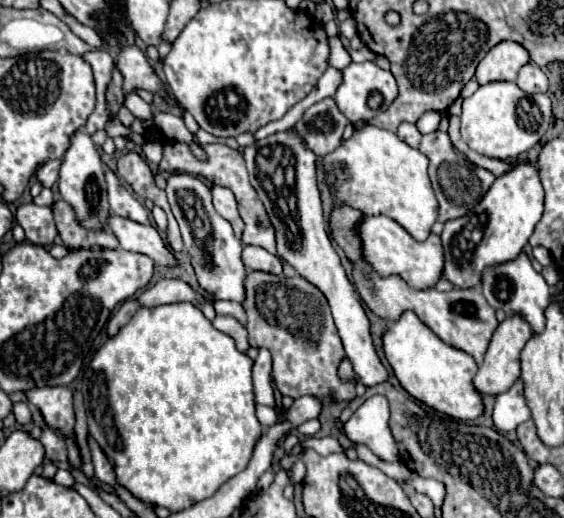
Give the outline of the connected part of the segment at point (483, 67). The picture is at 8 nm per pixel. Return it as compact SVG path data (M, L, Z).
M504 40L496 44L488 54L480 60L476 68L478 84L488 84L494 80L508 80L514 82L518 70L530 62L528 50L512 40Z

